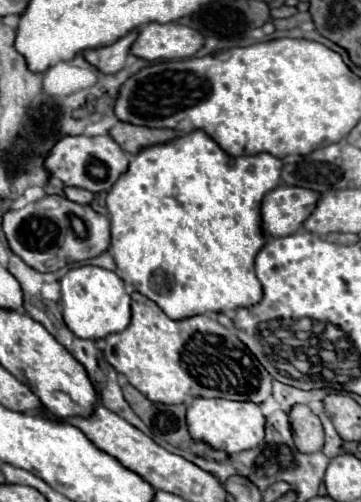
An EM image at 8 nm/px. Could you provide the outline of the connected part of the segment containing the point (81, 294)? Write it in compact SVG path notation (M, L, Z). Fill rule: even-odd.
M98 266L72 268L60 280L60 304L66 326L78 338L98 340L114 332L122 332L130 324L130 296L124 282L110 270Z

